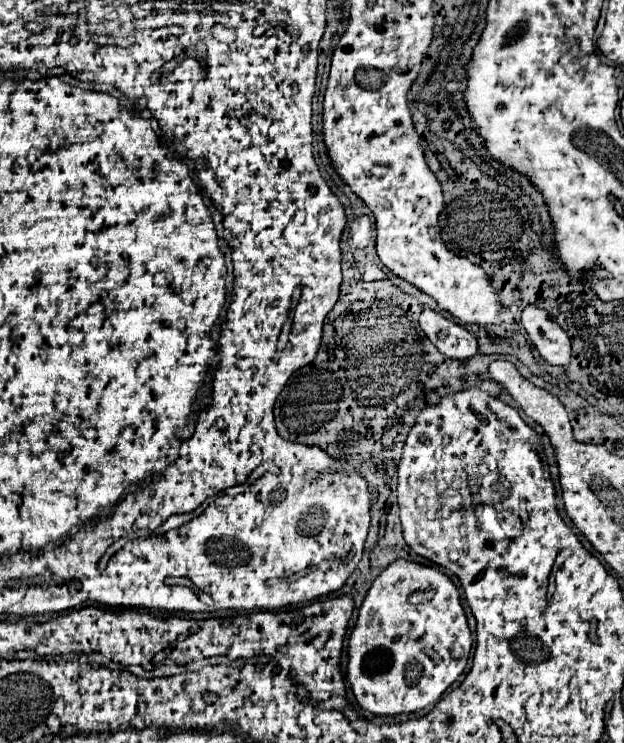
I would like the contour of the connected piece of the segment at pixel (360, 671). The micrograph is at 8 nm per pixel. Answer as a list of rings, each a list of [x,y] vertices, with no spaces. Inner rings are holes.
[[[398,559],[373,580],[359,608],[359,616],[355,620],[348,643],[347,682],[353,690],[359,708],[375,716],[399,716],[435,704],[441,698],[441,694],[459,678],[469,660],[471,632],[459,602],[458,589],[451,579],[433,566]],[[417,590],[429,592],[433,599],[420,604],[411,604],[409,594]]]

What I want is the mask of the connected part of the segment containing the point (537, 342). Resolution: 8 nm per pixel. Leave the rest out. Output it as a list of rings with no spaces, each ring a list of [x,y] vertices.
[[[529,304],[521,316],[523,328],[529,334],[531,344],[537,348],[543,360],[555,366],[567,366],[571,360],[571,340],[567,332],[547,314],[543,308]]]

